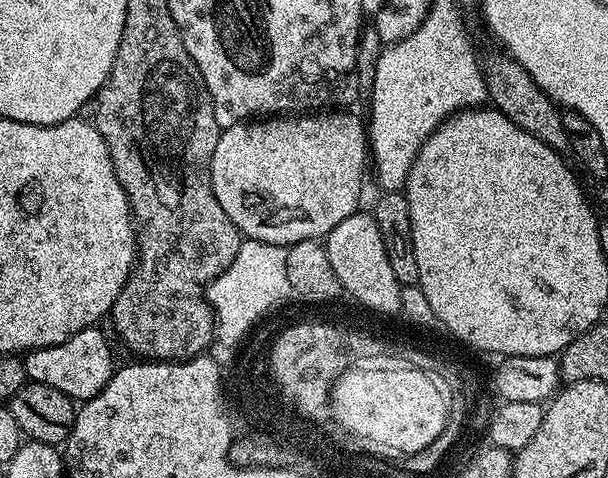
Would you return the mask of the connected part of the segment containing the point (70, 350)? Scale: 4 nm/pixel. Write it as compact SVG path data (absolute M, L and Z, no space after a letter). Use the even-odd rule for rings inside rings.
M100 327L78 331L78 335L70 335L70 339L57 345L31 350L23 358L23 362L28 381L46 383L46 387L62 391L62 395L71 397L77 403L98 395L114 372L112 345Z

